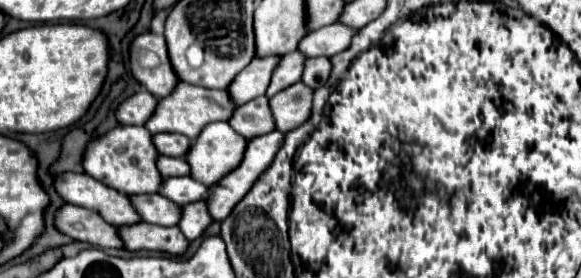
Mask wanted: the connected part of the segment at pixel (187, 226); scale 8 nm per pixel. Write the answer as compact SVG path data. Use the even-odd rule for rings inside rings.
M194 202L194 204L186 204L182 208L182 220L180 220L180 228L184 232L184 236L188 240L196 240L204 234L204 230L214 222L214 218L210 216L206 202Z

